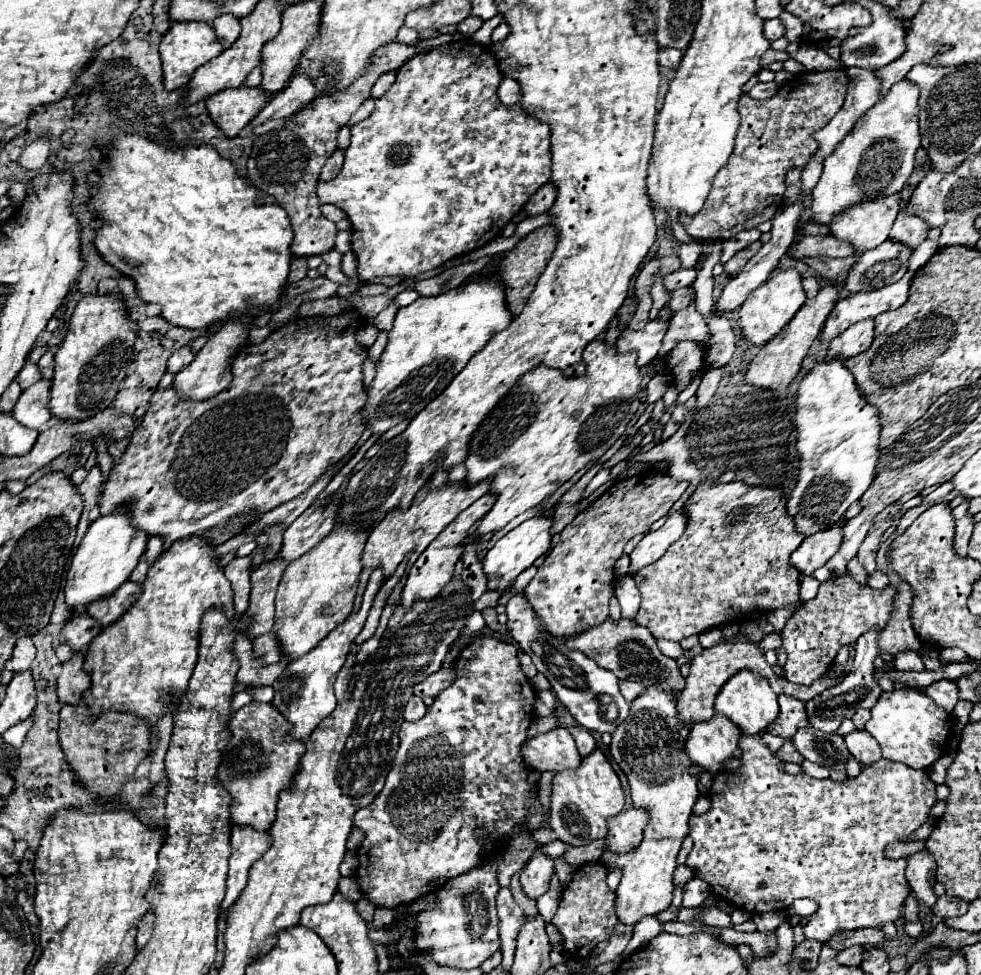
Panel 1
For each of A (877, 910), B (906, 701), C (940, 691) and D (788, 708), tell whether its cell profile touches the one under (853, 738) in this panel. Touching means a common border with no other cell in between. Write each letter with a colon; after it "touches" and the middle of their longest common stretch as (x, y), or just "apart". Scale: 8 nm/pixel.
A: touches (871, 764)
B: touches (876, 740)
C: apart
D: apart

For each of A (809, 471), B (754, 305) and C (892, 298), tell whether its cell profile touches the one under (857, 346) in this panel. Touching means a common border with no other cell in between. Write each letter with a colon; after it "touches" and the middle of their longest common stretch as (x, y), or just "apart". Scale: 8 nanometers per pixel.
A: touches (834, 359)
B: apart
C: touches (849, 327)

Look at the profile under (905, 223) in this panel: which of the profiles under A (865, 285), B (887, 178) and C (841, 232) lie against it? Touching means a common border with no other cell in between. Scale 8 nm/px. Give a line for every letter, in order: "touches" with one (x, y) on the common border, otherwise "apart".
A: touches (900, 243)
B: apart
C: touches (893, 223)

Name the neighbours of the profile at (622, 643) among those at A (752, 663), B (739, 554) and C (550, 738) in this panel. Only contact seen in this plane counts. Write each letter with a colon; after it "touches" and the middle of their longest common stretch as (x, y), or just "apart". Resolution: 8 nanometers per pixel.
A: touches (683, 687)
B: touches (645, 627)
C: apart

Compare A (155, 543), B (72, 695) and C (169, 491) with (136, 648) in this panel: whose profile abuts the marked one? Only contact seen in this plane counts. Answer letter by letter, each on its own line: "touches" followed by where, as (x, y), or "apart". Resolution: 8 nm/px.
A: touches (159, 555)
B: touches (88, 674)
C: touches (184, 538)

